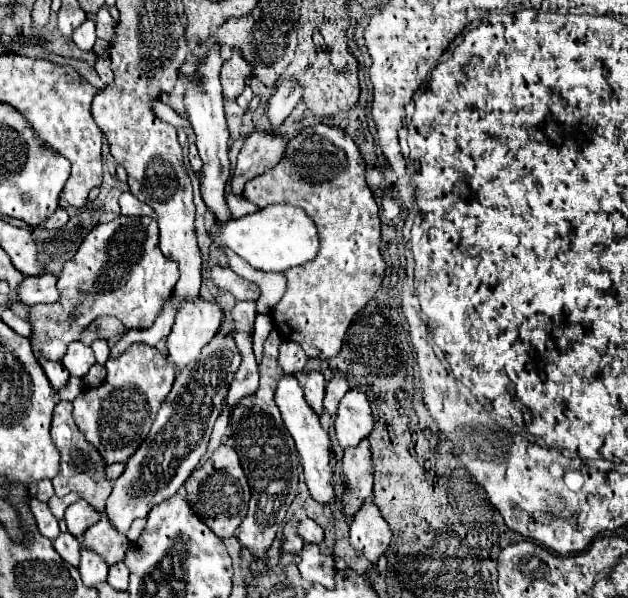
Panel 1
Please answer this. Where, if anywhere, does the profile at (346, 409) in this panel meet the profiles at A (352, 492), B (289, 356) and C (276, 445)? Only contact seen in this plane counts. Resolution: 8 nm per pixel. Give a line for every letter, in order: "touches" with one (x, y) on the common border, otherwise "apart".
A: touches (358, 443)
B: apart
C: apart

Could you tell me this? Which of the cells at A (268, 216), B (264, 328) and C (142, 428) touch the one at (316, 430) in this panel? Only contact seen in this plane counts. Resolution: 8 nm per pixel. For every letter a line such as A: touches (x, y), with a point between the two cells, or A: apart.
A: apart
B: apart
C: apart

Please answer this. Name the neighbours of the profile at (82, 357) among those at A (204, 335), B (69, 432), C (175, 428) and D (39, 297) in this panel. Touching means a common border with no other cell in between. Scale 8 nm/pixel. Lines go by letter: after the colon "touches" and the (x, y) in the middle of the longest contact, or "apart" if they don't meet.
A: apart
B: apart
C: apart
D: apart

